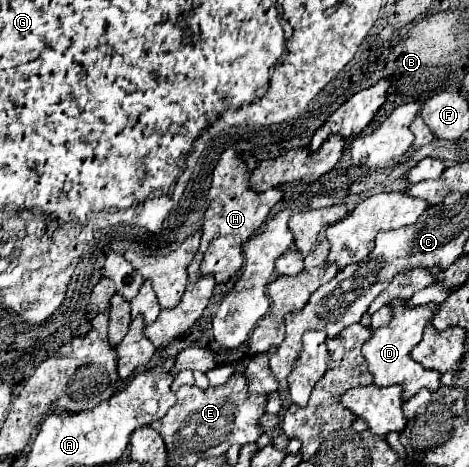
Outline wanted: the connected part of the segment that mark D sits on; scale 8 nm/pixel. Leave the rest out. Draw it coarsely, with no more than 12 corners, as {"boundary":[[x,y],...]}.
{"boundary":[[434,303],[396,307],[364,345],[374,385],[404,399],[436,391],[440,373],[412,361]]}

